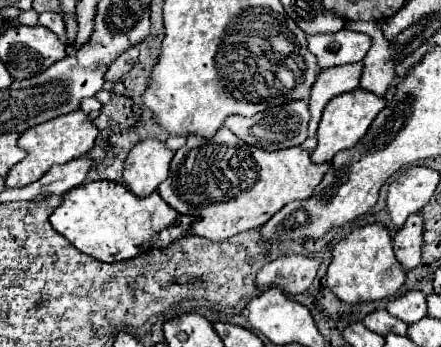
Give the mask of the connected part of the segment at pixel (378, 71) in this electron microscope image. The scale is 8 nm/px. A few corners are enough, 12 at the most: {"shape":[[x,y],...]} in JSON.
{"shape":[[348,23],[372,39],[360,87],[382,97],[394,79],[396,57],[380,23]]}

